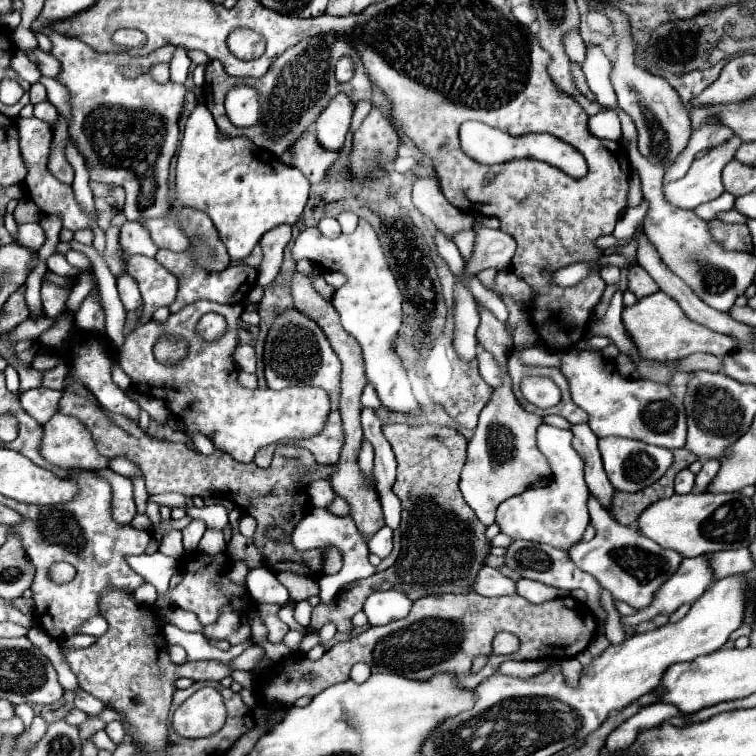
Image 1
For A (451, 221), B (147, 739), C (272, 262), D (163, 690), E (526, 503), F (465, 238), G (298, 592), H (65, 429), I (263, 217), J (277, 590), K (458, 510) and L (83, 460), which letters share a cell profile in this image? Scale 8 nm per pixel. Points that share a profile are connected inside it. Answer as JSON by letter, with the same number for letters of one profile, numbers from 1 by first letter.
{"A":1,"B":2,"C":3,"D":2,"E":4,"F":5,"G":6,"H":7,"I":8,"J":9,"K":10,"L":7}

